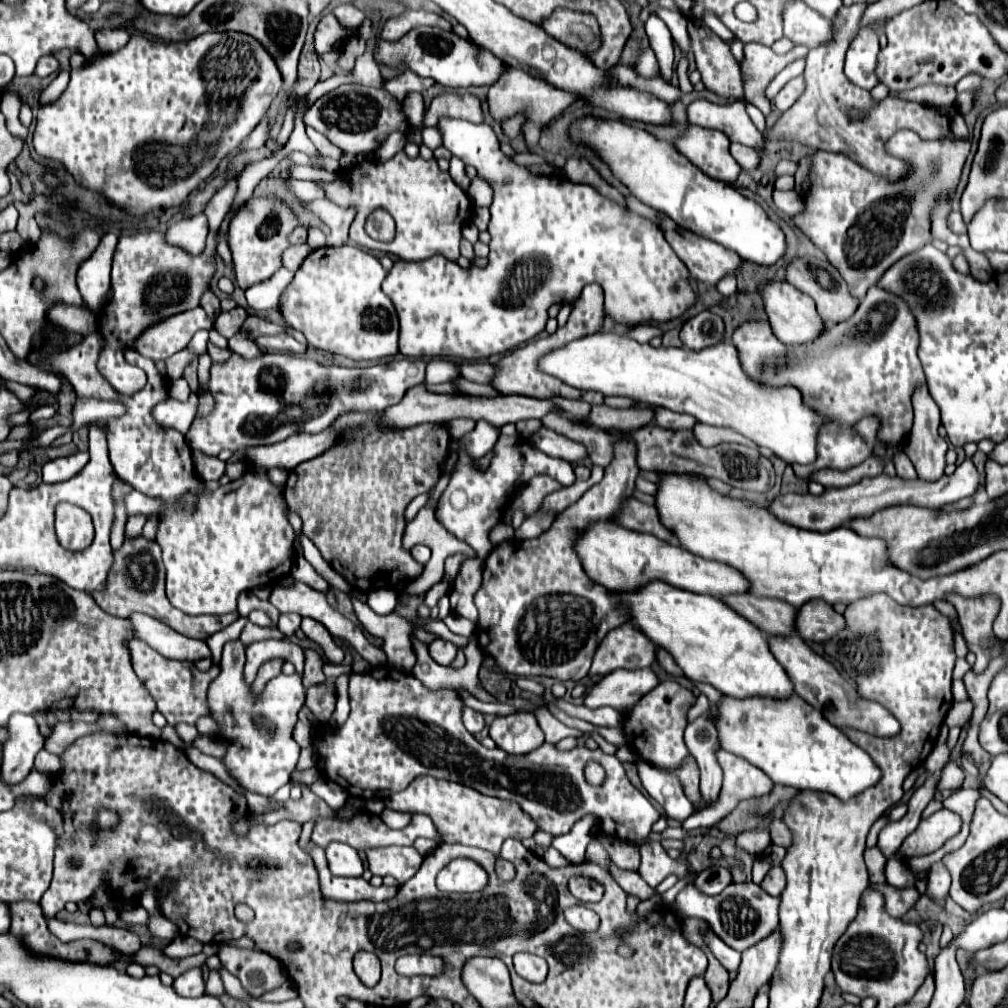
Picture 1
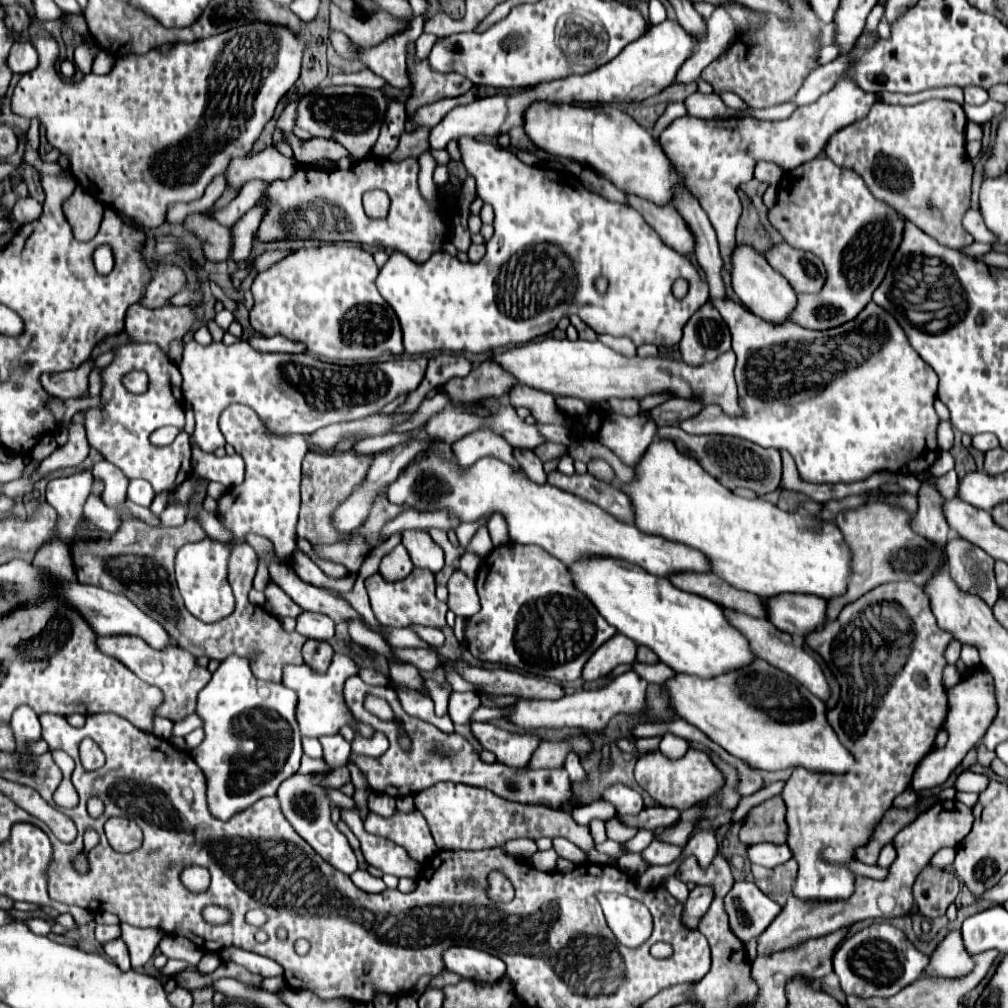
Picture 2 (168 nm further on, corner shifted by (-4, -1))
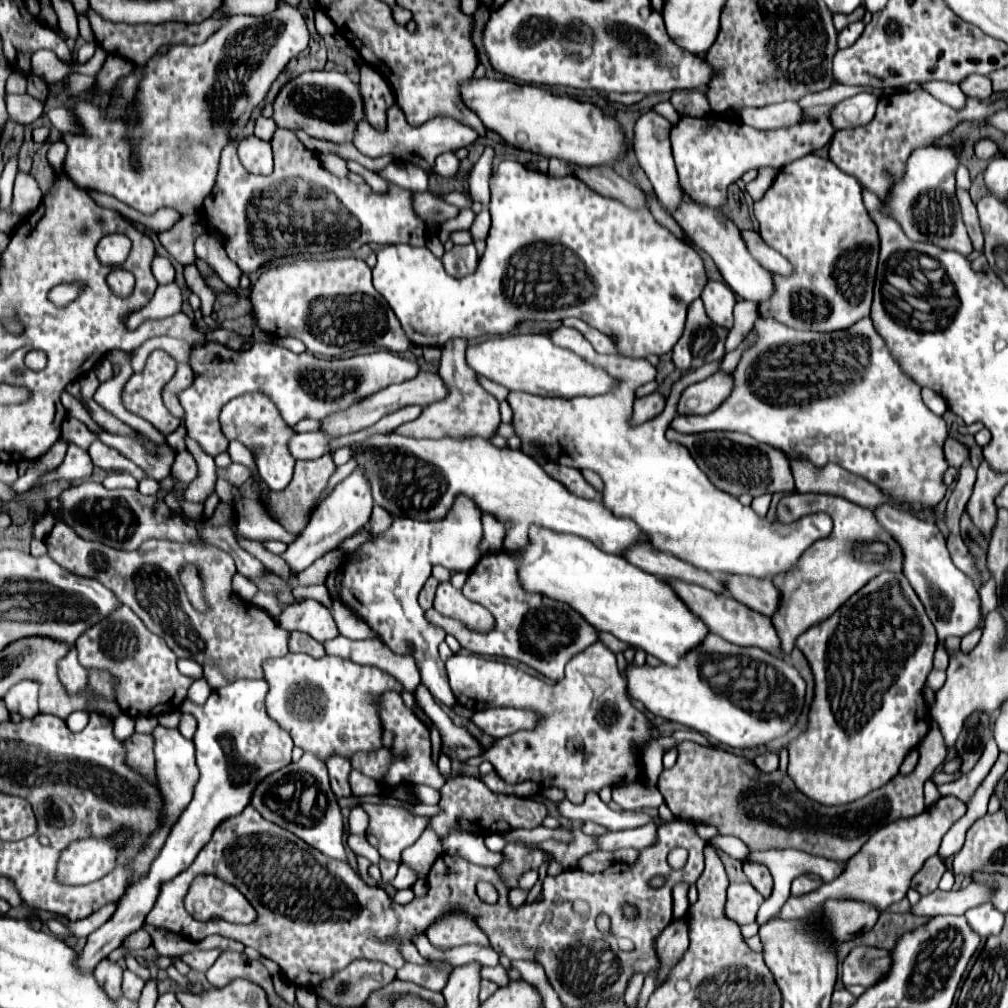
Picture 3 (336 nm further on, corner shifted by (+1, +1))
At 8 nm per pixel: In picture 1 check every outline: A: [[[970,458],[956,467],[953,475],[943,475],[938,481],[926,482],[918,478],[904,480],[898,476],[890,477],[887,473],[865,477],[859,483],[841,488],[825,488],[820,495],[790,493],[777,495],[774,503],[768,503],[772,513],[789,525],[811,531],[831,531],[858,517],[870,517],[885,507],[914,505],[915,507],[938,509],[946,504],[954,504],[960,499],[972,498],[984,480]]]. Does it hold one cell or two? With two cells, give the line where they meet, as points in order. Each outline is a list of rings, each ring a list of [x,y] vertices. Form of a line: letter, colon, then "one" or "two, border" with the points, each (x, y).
A: one

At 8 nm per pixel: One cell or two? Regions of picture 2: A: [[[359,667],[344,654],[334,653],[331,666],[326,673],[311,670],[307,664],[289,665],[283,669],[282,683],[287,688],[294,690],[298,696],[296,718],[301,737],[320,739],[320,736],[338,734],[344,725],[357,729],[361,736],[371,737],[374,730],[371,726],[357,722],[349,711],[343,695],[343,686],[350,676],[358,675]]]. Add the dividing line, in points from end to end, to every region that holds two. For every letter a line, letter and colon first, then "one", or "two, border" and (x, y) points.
A: one

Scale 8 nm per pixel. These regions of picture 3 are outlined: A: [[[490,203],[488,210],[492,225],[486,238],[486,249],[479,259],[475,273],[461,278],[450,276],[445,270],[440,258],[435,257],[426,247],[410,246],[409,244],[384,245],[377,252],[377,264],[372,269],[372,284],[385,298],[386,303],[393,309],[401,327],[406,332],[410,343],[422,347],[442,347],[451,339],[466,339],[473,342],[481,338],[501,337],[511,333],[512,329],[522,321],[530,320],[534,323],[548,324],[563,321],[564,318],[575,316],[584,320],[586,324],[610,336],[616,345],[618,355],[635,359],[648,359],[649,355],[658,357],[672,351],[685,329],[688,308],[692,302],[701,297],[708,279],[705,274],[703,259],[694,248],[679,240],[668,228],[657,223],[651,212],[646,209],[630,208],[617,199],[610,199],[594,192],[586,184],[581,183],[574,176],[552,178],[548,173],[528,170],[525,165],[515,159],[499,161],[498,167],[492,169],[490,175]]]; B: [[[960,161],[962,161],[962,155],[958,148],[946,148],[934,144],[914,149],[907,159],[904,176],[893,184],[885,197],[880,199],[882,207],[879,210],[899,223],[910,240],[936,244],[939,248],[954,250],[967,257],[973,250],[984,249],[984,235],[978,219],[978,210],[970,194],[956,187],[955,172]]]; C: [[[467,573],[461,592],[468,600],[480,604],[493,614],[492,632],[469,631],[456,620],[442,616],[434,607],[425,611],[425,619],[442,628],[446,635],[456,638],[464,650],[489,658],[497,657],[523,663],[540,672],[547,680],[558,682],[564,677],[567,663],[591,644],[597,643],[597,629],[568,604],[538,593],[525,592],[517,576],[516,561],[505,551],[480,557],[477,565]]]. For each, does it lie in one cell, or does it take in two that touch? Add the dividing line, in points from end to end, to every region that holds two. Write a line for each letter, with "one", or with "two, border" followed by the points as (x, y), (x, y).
A: one
B: two, border (957, 188), (955, 190), (961, 218), (974, 249)
C: one

